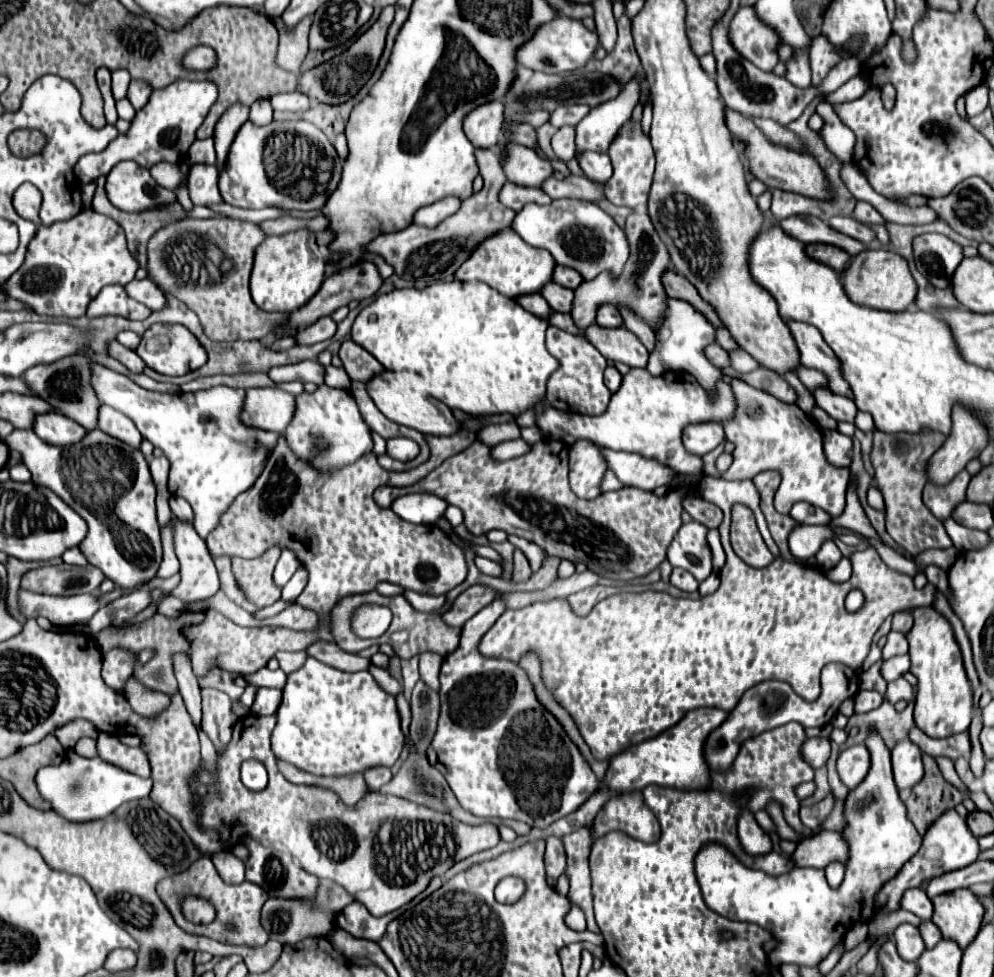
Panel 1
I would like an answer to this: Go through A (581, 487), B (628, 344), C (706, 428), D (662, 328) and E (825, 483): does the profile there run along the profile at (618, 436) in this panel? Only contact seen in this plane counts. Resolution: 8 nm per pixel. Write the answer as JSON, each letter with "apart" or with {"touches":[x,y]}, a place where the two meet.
{"A":{"touches":[585,439]},"B":{"touches":[638,367]},"C":{"touches":[693,423]},"D":{"touches":[689,374]},"E":{"touches":[733,402]}}

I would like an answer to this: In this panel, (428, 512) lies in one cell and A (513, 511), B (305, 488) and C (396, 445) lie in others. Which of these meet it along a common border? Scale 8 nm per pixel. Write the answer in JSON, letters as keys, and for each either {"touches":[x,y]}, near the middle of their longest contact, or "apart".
{"A":{"touches":[421,491]},"B":{"touches":[409,521]},"C":"apart"}

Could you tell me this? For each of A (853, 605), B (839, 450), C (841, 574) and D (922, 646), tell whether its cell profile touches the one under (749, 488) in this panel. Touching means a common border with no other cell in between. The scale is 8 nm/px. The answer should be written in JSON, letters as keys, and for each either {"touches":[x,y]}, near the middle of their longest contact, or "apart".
{"A":{"touches":[845,599]},"B":"apart","C":{"touches":[843,581]},"D":{"touches":[921,606]}}

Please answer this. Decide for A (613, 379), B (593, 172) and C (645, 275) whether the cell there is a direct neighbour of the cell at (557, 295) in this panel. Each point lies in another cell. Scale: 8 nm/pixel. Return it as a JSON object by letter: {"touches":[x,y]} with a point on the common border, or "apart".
{"A":"apart","B":"apart","C":{"touches":[572,301]}}

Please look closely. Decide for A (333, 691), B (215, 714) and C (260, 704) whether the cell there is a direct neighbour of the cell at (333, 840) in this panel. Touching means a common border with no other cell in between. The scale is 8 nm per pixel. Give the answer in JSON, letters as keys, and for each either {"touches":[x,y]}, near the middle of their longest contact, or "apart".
{"A":{"touches":[270,737]},"B":{"touches":[230,739]},"C":{"touches":[261,715]}}

